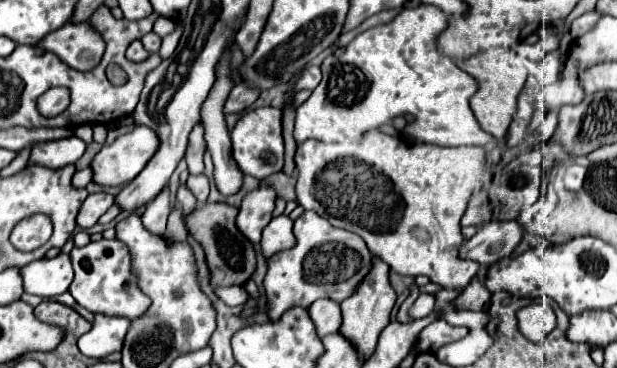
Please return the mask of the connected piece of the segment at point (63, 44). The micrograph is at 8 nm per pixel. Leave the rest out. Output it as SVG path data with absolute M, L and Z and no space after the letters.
M85 21L85 23L77 23L77 25L67 23L67 25L59 27L55 33L49 33L47 37L43 37L43 41L39 41L39 47L53 51L57 57L63 57L63 61L73 69L93 69L103 55L105 43L103 43L101 35L97 31L93 31L89 27L89 23Z

